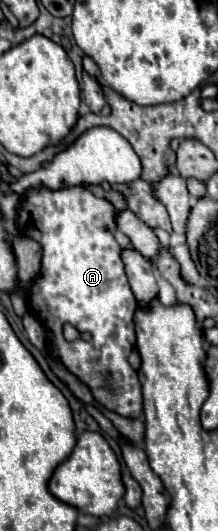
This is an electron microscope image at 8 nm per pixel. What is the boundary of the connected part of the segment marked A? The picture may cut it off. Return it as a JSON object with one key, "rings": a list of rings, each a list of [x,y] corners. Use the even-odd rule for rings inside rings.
{"rings":[[[65,186],[63,190],[33,188],[21,200],[17,226],[25,236],[35,238],[43,248],[41,274],[33,280],[29,290],[29,300],[33,302],[33,306],[29,306],[29,312],[41,320],[47,330],[53,332],[53,356],[57,356],[69,372],[73,372],[91,388],[95,400],[101,406],[125,418],[137,418],[143,410],[141,384],[137,372],[127,362],[131,350],[135,348],[133,312],[137,308],[137,300],[127,284],[125,268],[121,262],[121,248],[115,242],[113,234],[107,232],[107,228],[115,228],[115,216],[117,210],[113,204],[109,204],[105,198],[95,198],[89,190],[85,190],[85,186]],[[65,324],[73,324],[79,330],[81,338],[67,342],[63,336]]]}

